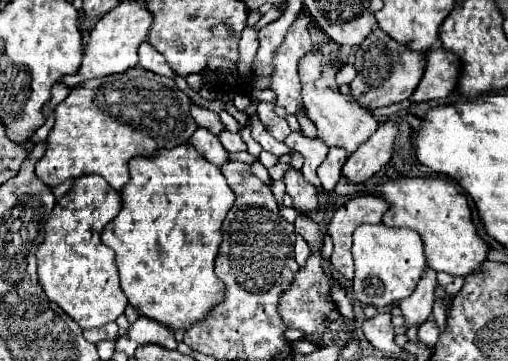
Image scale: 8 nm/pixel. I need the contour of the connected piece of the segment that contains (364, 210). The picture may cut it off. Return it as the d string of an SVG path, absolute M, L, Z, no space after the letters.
M354 195L334 211L328 223L328 233L334 241L330 263L344 279L352 279L352 273L354 273L352 253L350 253L352 231L362 223L380 223L386 209L388 205L382 197Z

